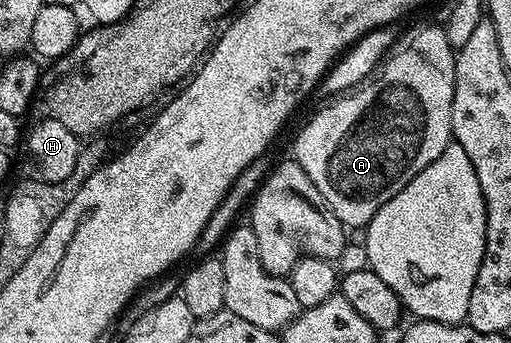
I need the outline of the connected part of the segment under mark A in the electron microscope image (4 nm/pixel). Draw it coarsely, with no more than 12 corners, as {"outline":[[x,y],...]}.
{"outline":[[439,24],[301,127],[294,160],[367,226],[452,141]]}

